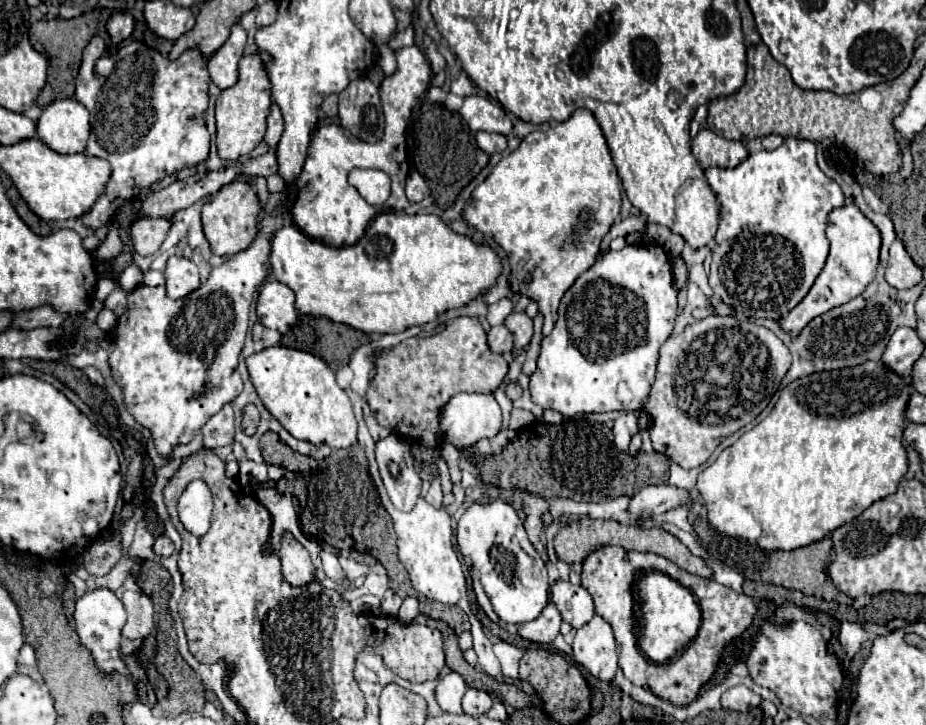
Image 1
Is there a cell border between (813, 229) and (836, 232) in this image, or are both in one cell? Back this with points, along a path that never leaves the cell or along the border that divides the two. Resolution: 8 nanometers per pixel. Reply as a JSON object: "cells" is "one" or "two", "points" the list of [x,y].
{"cells":"two","points":[[795,307],[806,297],[816,278],[824,269],[829,254],[829,242],[825,233],[828,214],[832,210],[845,205],[846,202]]}

